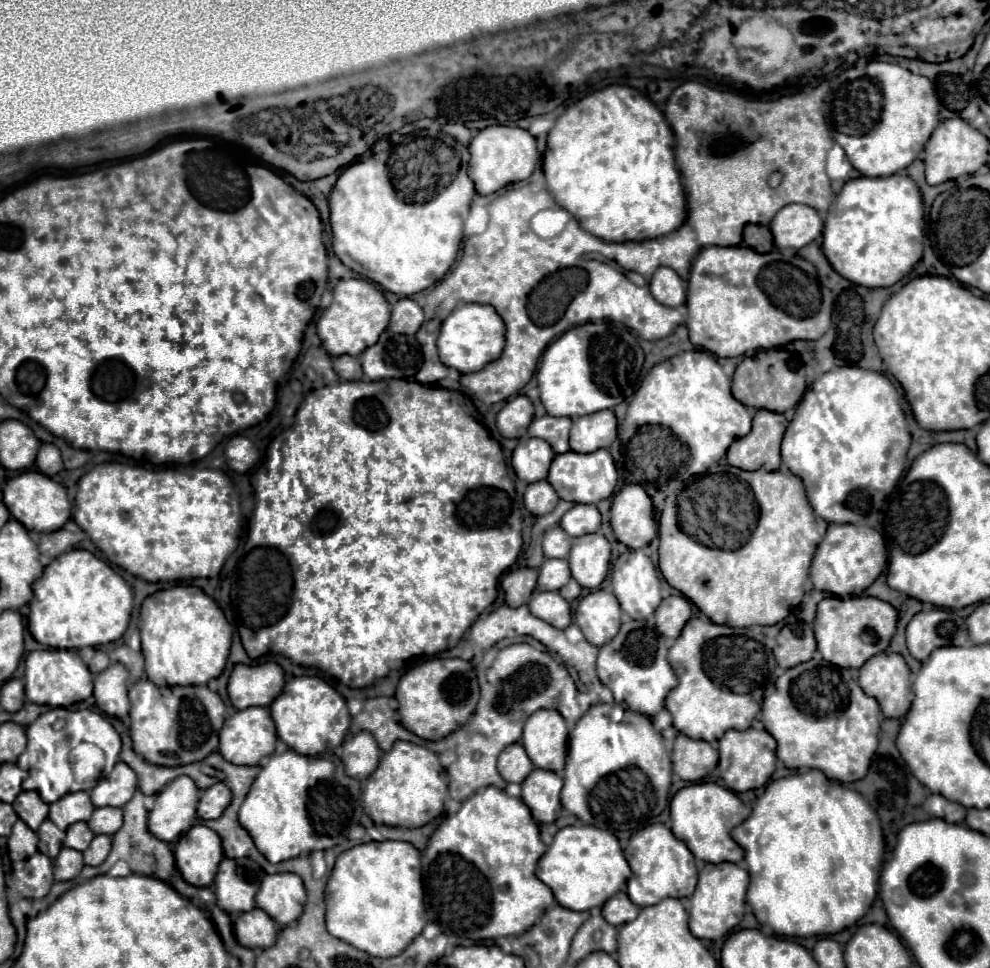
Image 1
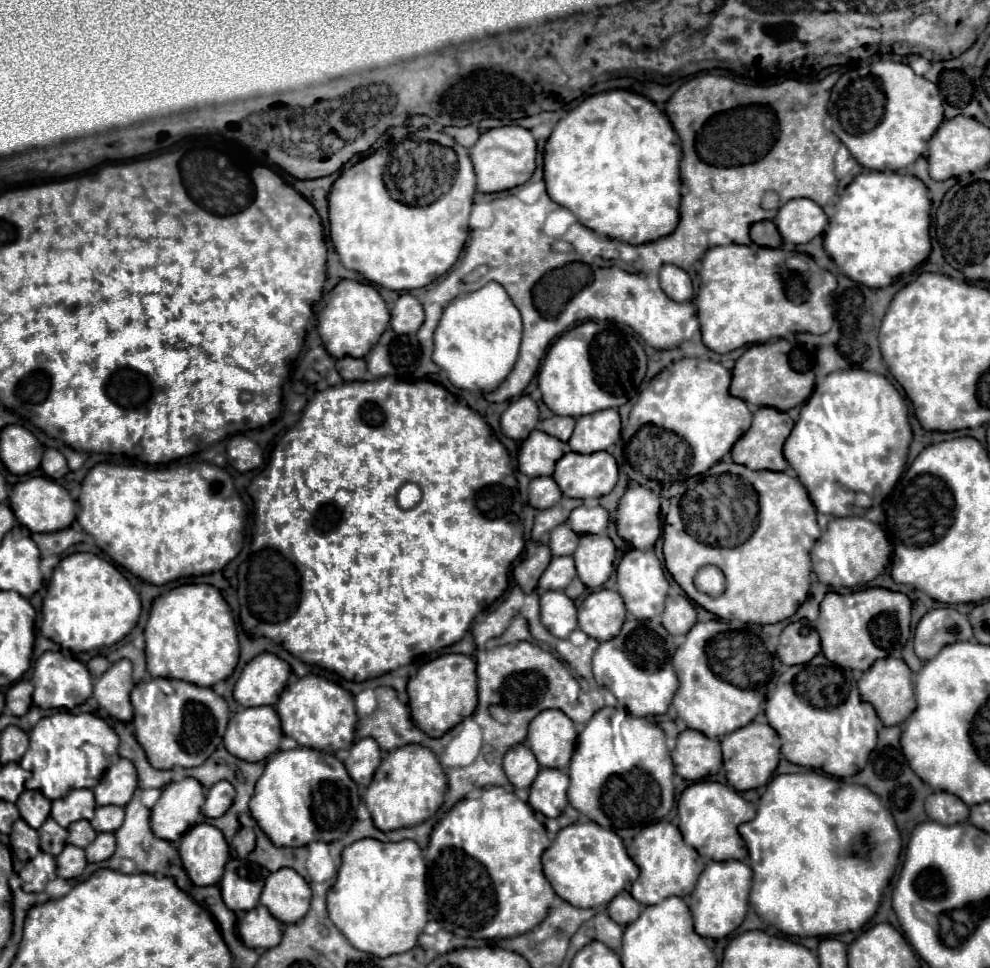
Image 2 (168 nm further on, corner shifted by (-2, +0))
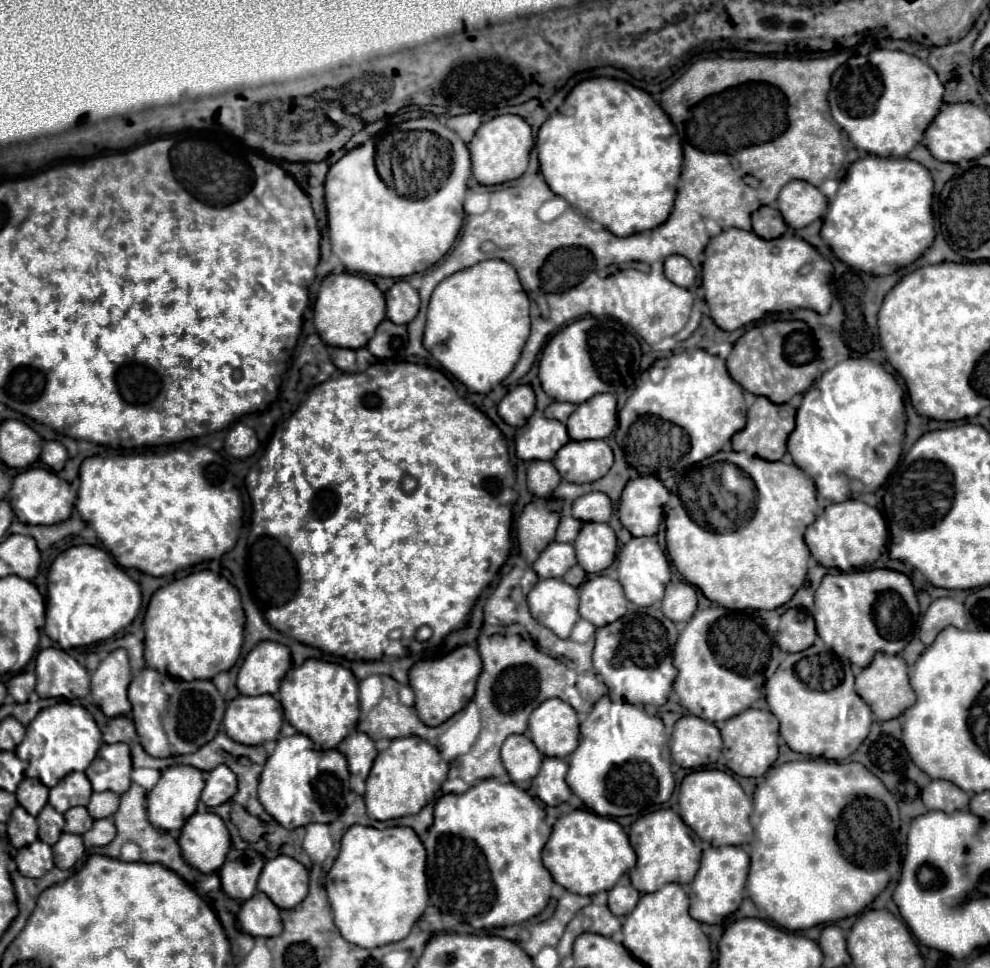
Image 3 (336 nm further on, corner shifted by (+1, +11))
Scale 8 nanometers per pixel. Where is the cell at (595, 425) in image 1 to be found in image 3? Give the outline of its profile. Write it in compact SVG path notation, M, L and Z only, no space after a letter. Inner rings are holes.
M597 394L577 406L567 420L567 432L573 440L607 438L617 426L617 400L613 394Z

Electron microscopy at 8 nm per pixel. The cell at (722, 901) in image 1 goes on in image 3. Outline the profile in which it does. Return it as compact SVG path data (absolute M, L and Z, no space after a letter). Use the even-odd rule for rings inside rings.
M719 846L719 848L707 848L703 850L701 868L695 874L695 880L687 886L687 894L691 900L689 914L697 922L705 924L721 924L729 914L733 914L741 900L743 900L743 888L749 872L749 856L739 846Z

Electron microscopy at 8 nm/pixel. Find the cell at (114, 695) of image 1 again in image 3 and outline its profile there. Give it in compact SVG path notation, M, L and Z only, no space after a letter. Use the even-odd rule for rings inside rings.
M123 648L113 650L99 668L91 674L91 696L105 716L127 716L131 704L127 700L127 686L131 682L129 658Z

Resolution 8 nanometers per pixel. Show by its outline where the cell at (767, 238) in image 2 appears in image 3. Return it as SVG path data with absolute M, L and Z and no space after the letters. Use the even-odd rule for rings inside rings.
M761 206L759 210L753 212L753 232L759 234L761 238L773 240L785 234L787 224L783 222L783 216L779 214L777 208L771 206Z

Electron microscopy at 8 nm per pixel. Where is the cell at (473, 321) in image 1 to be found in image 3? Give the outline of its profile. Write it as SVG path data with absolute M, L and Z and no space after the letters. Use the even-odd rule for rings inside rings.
M491 258L477 262L471 268L459 270L435 286L427 310L423 346L447 372L451 372L459 382L463 382L469 392L487 394L493 386L505 380L507 374L511 374L525 346L525 340L529 338L529 332L531 332L529 296L523 290L519 276L515 274L515 268L509 262Z

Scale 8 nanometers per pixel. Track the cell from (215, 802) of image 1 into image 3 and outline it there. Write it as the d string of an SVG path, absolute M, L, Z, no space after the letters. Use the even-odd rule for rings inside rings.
M221 764L215 770L207 772L201 800L207 806L215 808L215 806L221 806L221 804L229 802L235 792L237 792L237 776L235 776L233 770L229 770L227 766Z

